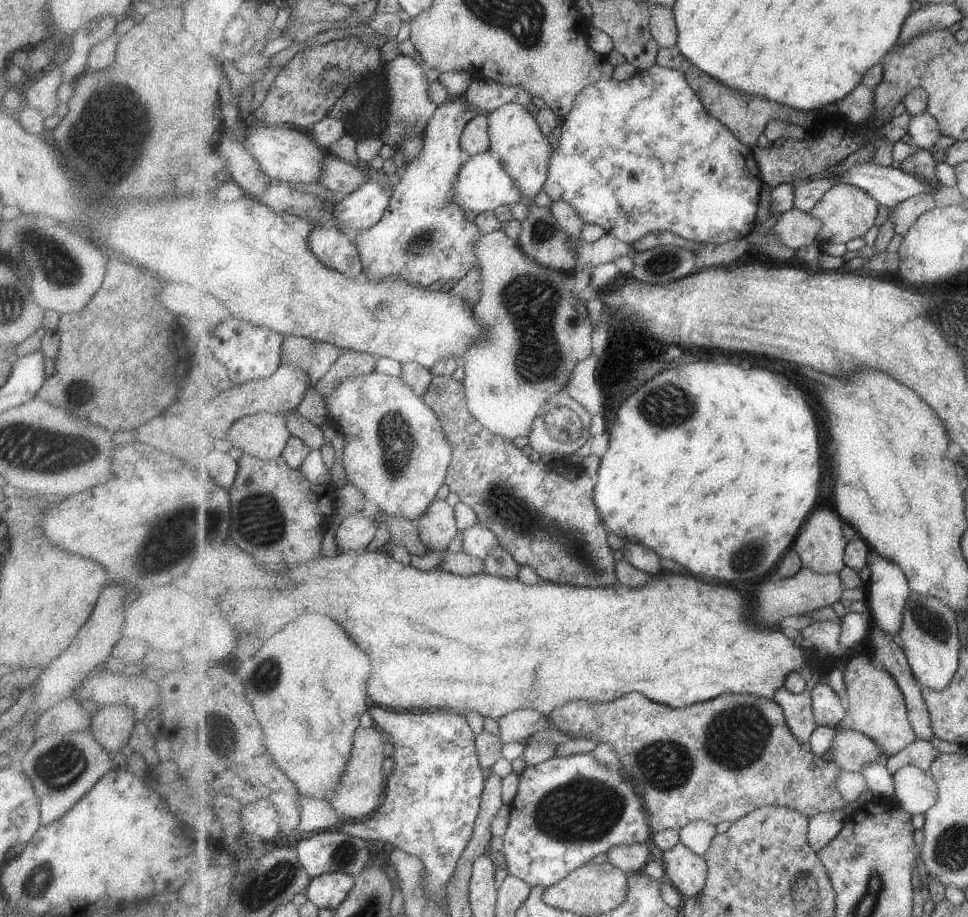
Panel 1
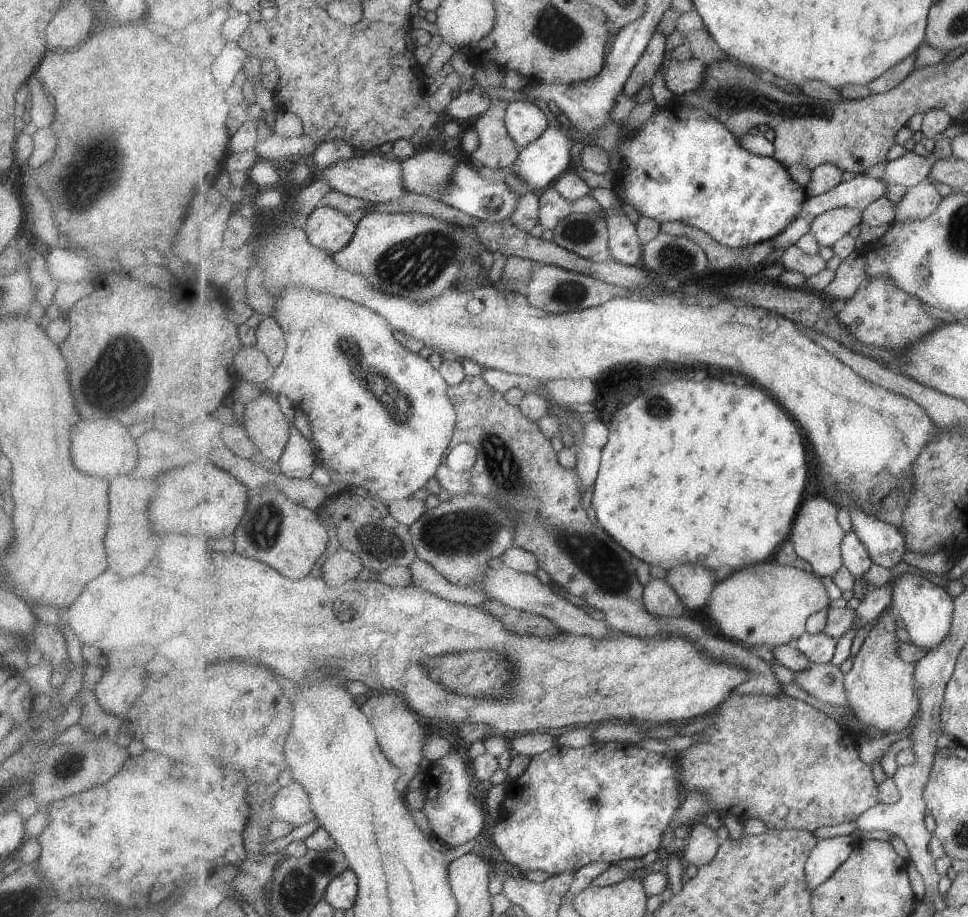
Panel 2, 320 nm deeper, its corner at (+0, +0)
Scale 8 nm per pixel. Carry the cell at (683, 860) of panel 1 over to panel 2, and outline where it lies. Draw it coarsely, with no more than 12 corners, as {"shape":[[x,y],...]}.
{"shape":[[703,819],[691,827],[683,857],[700,869],[711,864],[722,841]]}

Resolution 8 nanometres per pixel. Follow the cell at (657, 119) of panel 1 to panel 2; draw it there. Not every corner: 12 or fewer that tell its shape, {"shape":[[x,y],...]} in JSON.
{"shape":[[677,99],[630,136],[621,202],[725,247],[775,238],[808,194]]}

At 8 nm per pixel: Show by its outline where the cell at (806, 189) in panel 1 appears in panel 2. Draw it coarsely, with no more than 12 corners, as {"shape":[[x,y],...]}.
{"shape":[[913,151],[888,161],[879,180],[909,189],[928,178],[938,160]]}

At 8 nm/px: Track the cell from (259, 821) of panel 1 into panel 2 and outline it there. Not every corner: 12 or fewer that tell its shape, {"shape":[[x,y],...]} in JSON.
{"shape":[[299,782],[275,794],[273,814],[293,826],[316,818]]}

